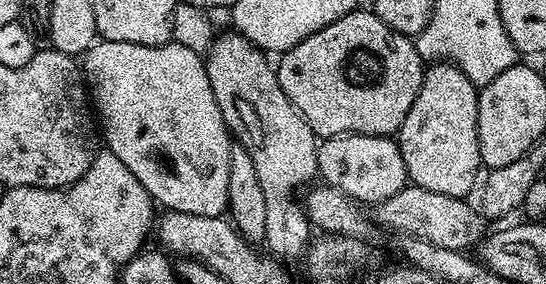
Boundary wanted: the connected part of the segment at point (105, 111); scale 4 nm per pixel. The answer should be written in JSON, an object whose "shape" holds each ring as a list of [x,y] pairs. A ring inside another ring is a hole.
{"shape":[[[175,42],[144,48],[137,54],[139,55],[138,60],[90,60],[84,64],[84,76],[88,81],[89,91],[92,93],[92,108],[96,113],[97,123],[100,125],[100,136],[105,147],[112,154],[116,154],[116,158],[120,158],[120,162],[124,162],[124,166],[128,166],[128,170],[132,170],[132,174],[136,174],[140,186],[144,186],[144,190],[148,190],[148,194],[154,200],[155,205],[162,207],[163,204],[163,209],[183,212],[184,214],[222,216],[227,211],[228,166],[230,165],[232,137],[229,129],[226,128],[220,106],[217,105],[216,97],[212,92],[212,85],[206,73],[205,59],[187,46]]]}

